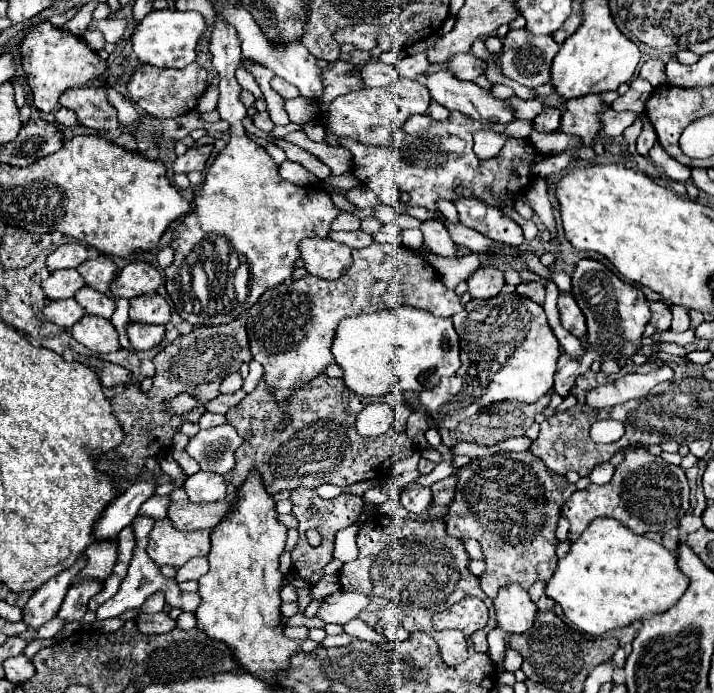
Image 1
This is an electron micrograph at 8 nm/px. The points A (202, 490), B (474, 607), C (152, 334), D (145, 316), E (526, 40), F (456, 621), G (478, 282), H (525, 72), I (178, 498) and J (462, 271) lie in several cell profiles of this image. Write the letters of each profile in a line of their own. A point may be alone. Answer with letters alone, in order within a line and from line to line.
A
B F
C
D
E H
G
I
J

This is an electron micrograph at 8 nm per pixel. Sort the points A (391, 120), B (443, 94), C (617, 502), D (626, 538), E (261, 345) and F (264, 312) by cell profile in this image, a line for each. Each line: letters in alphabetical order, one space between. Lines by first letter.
A
B
C
D
E F

